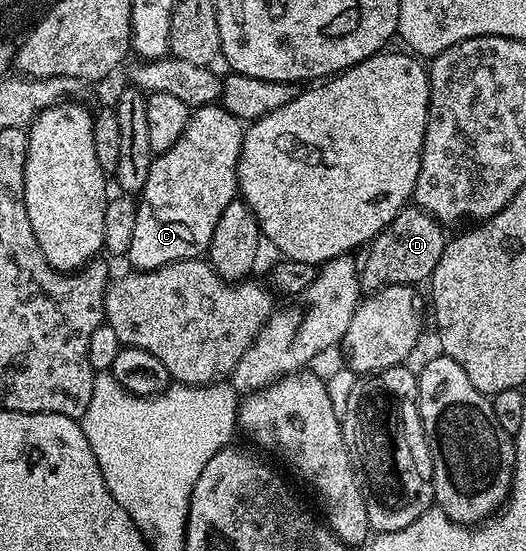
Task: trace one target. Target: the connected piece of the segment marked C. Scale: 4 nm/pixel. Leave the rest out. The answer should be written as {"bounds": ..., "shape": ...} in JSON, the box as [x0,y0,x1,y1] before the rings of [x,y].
{"bounds":[126,104,245,270],"shape":[[[212,104],[192,109],[189,124],[173,148],[164,154],[152,157],[149,176],[141,192],[141,202],[135,212],[133,244],[129,244],[126,261],[132,262],[135,270],[156,270],[170,262],[180,262],[186,258],[199,258],[206,255],[213,240],[213,228],[221,220],[221,212],[236,201],[239,188],[239,153],[243,143],[245,126],[240,119],[231,115],[222,104]]]}

